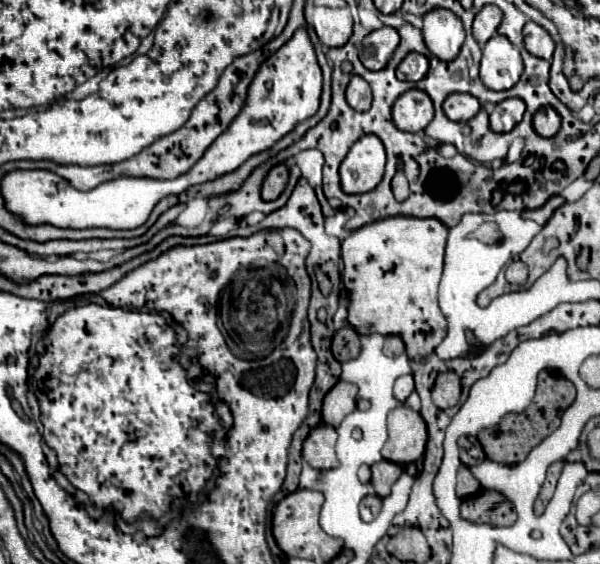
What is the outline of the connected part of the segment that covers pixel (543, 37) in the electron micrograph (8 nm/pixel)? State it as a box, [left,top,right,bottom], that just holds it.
[523,20,555,60]

